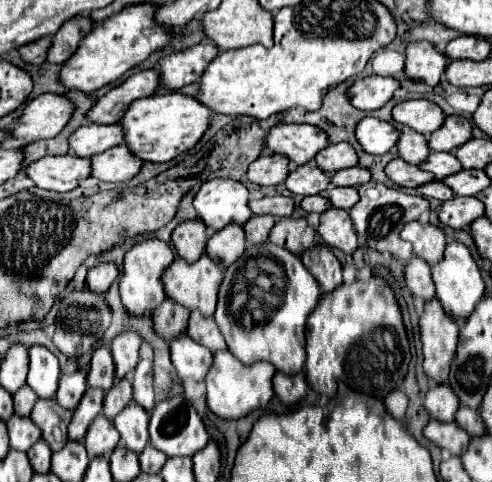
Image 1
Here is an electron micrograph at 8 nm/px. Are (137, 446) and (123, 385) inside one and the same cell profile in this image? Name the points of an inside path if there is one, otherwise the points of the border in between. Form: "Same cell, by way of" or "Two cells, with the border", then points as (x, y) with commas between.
Two cells, with the border (113, 420), (132, 401)

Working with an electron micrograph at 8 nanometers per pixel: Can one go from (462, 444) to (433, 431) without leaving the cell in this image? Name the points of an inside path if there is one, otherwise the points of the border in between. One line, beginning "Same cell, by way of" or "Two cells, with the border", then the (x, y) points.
Same cell, by way of (445, 442)

